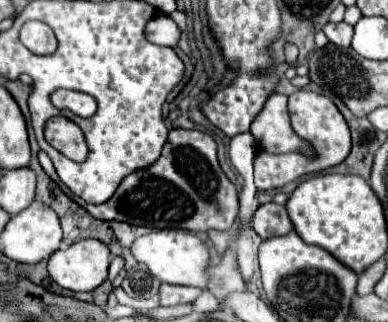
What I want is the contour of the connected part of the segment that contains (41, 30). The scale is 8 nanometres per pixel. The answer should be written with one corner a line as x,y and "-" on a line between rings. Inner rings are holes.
30,21
22,27
20,41
36,55
52,55
58,49
58,41
52,37
50,27
38,21

